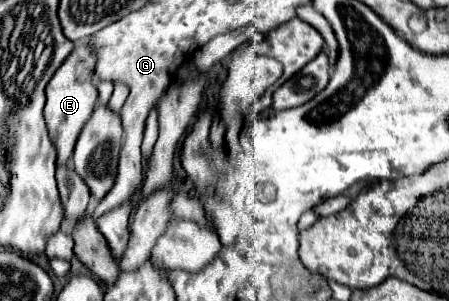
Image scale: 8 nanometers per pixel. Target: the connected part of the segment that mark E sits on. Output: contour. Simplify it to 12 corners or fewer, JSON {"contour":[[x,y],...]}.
{"contour":[[87,42],[47,84],[45,122],[69,162],[97,88]]}

